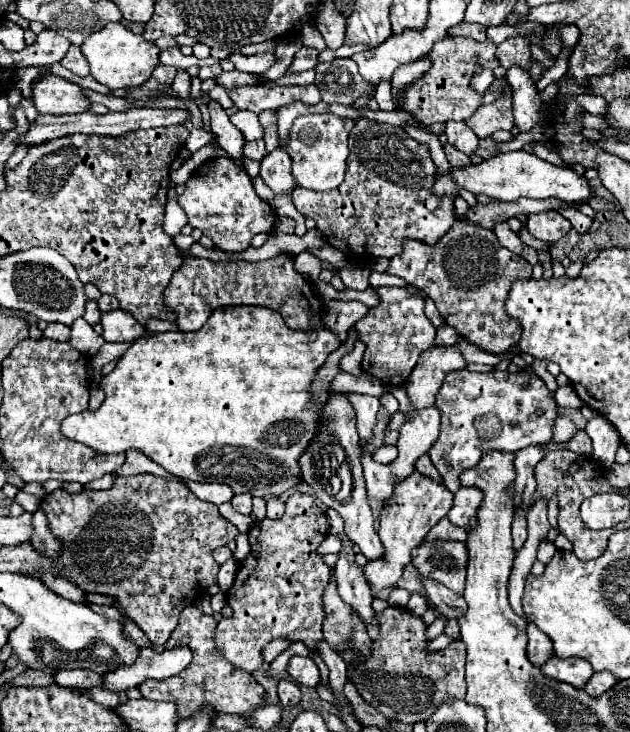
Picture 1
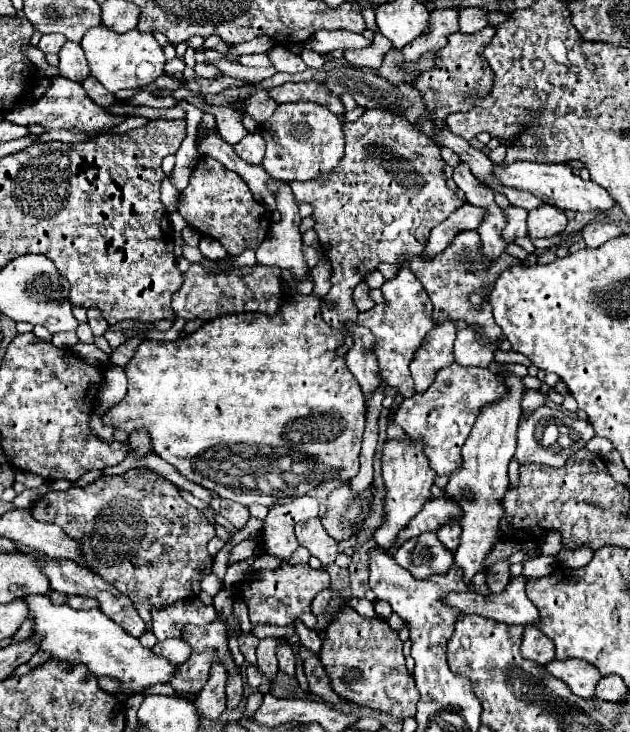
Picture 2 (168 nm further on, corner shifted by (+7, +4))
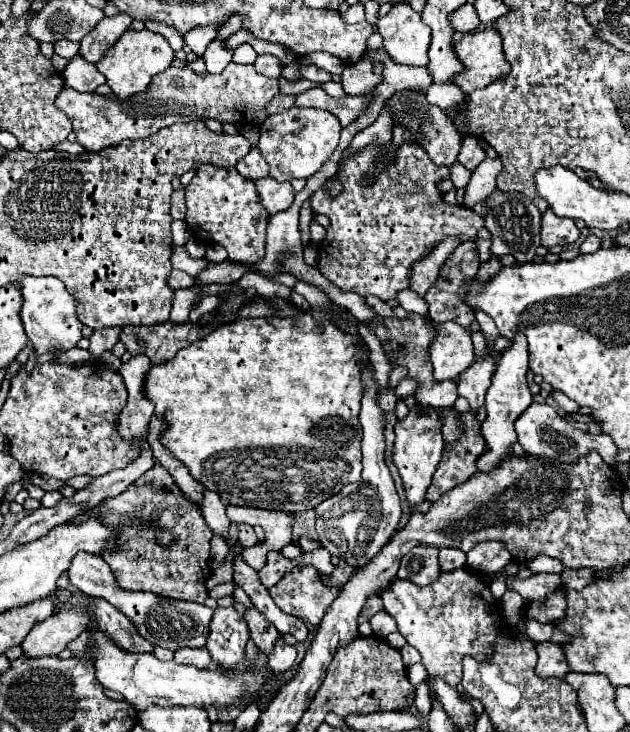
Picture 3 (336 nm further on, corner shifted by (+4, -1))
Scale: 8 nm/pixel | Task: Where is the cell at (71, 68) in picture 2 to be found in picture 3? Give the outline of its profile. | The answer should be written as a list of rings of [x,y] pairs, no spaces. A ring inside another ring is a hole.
[[[75,56],[61,72],[61,76],[65,80],[65,86],[77,92],[95,92],[101,84],[105,84],[103,74],[93,64],[87,64],[81,56]]]

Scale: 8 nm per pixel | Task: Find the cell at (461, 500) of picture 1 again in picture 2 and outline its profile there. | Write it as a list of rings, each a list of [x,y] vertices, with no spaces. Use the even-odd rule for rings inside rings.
[[[456,519],[454,521],[448,521],[446,525],[442,525],[442,529],[438,529],[438,539],[450,551],[454,551],[458,547],[458,537],[460,537],[460,523]]]

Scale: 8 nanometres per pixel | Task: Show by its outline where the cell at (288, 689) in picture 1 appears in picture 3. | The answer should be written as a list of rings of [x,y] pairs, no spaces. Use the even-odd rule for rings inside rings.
[[[249,608],[245,612],[245,620],[247,620],[247,626],[251,630],[251,640],[257,644],[257,648],[263,654],[271,654],[271,648],[273,648],[275,640],[279,638],[277,628],[255,608]]]

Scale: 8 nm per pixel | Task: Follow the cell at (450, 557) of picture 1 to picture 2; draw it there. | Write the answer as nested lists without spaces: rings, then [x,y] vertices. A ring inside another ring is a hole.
[[[422,533],[402,543],[402,549],[392,553],[398,565],[408,569],[416,579],[428,579],[432,575],[442,575],[454,563],[450,549],[446,549],[436,533]]]

